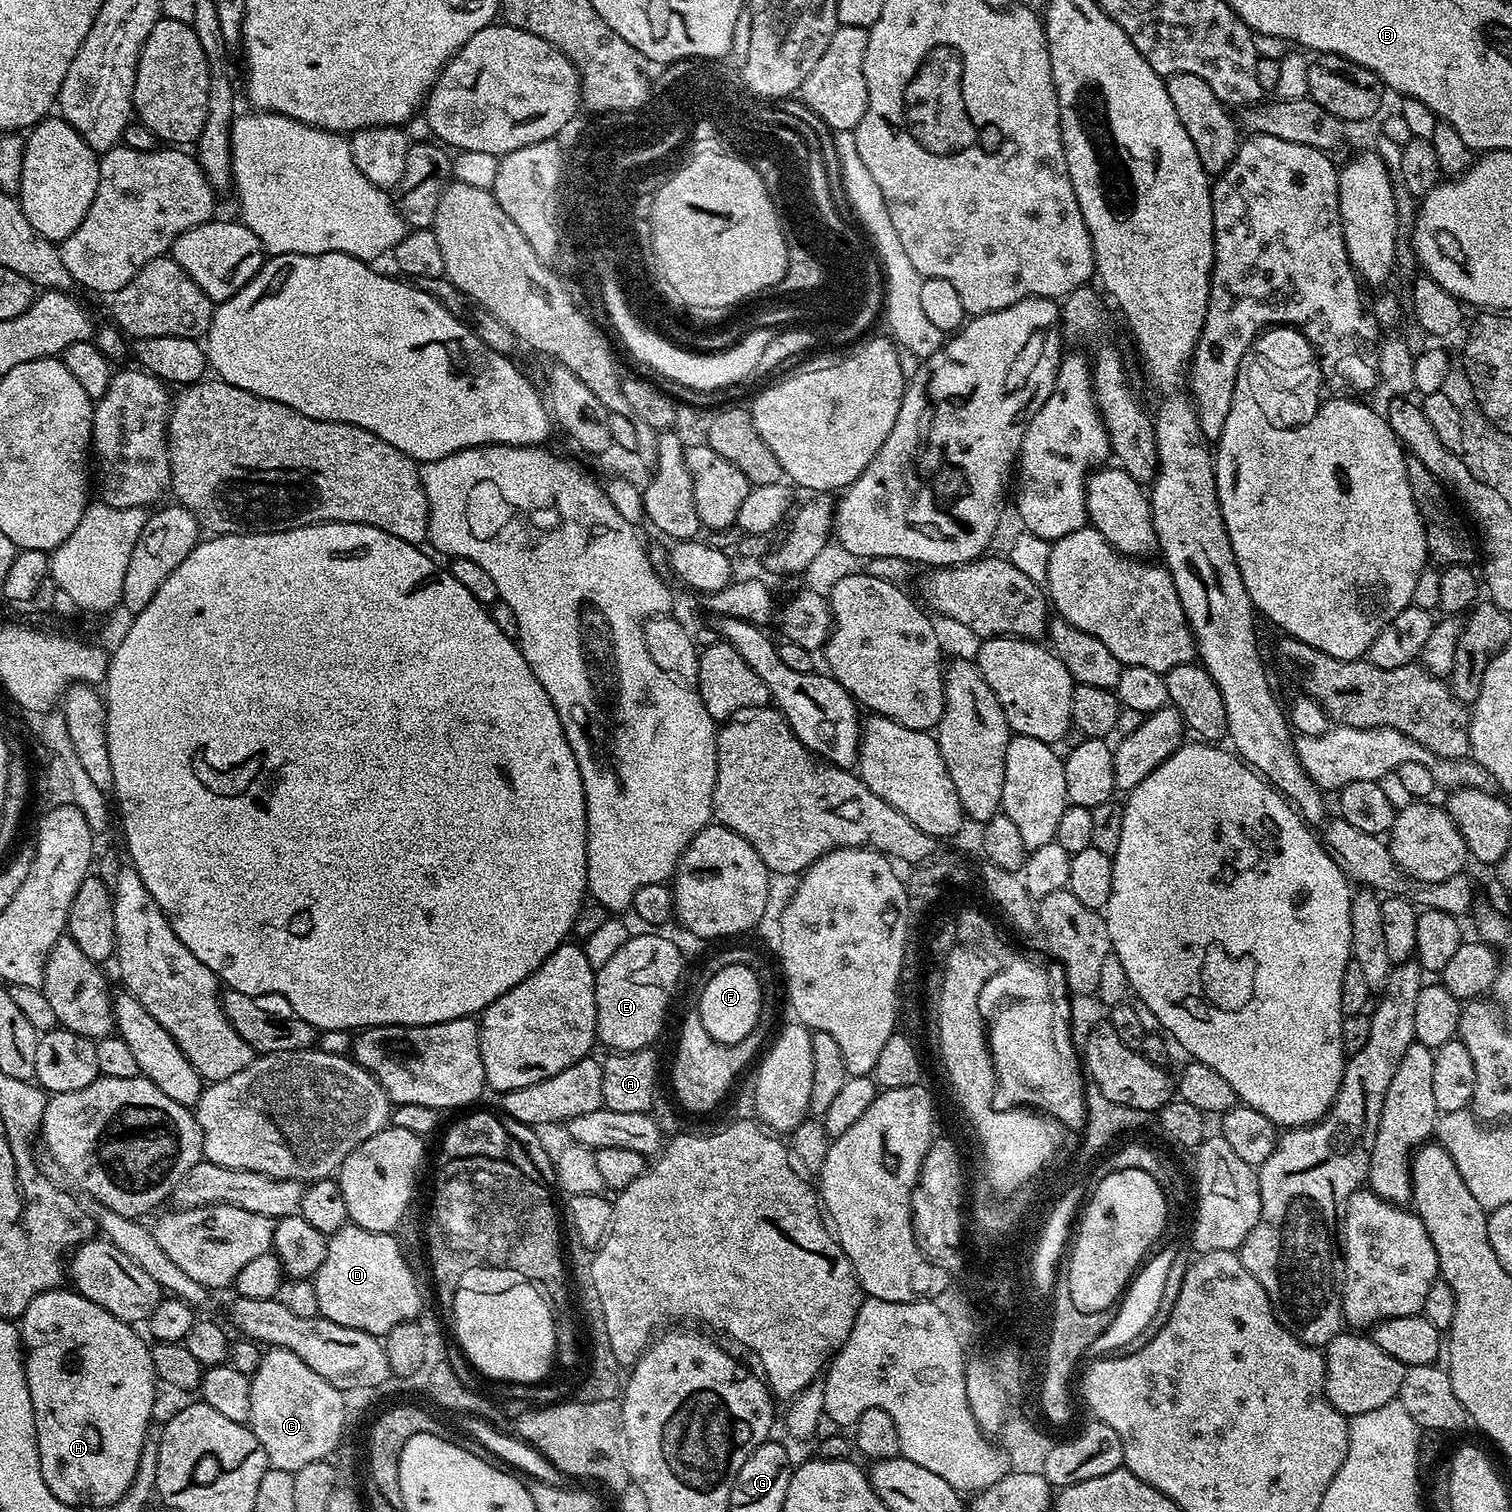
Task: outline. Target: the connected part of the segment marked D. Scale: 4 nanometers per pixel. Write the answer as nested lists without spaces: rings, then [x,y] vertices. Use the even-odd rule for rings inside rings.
[[[346,1226],[329,1239],[328,1253],[314,1277],[319,1315],[377,1338],[399,1324],[415,1321],[424,1300],[407,1262],[395,1235]]]

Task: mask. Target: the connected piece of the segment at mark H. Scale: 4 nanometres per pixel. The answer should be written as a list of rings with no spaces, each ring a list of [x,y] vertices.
[[[53,1290],[43,1292],[41,1296],[35,1296],[22,1317],[22,1323],[24,1323],[24,1328],[22,1324],[22,1348],[26,1353],[24,1373],[28,1379],[32,1417],[36,1419],[36,1441],[40,1455],[40,1469],[42,1470],[42,1478],[46,1478],[46,1486],[50,1486],[50,1494],[54,1494],[54,1498],[73,1506],[93,1504],[94,1507],[104,1510],[107,1509],[108,1505],[118,1502],[118,1498],[122,1498],[122,1494],[126,1494],[126,1490],[134,1482],[134,1474],[138,1470],[140,1455],[149,1439],[148,1423],[151,1422],[152,1411],[156,1408],[158,1377],[155,1367],[152,1365],[149,1345],[144,1345],[145,1337],[143,1335],[140,1337],[136,1333],[139,1331],[133,1325],[123,1324],[121,1320],[111,1316],[105,1308],[90,1302],[75,1290],[64,1291]]]

